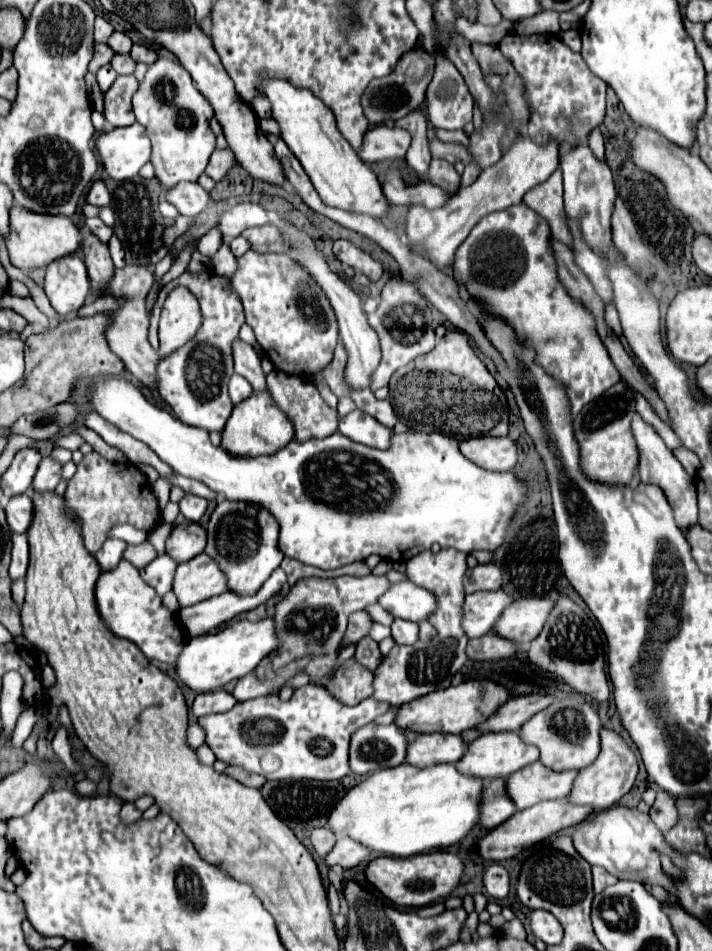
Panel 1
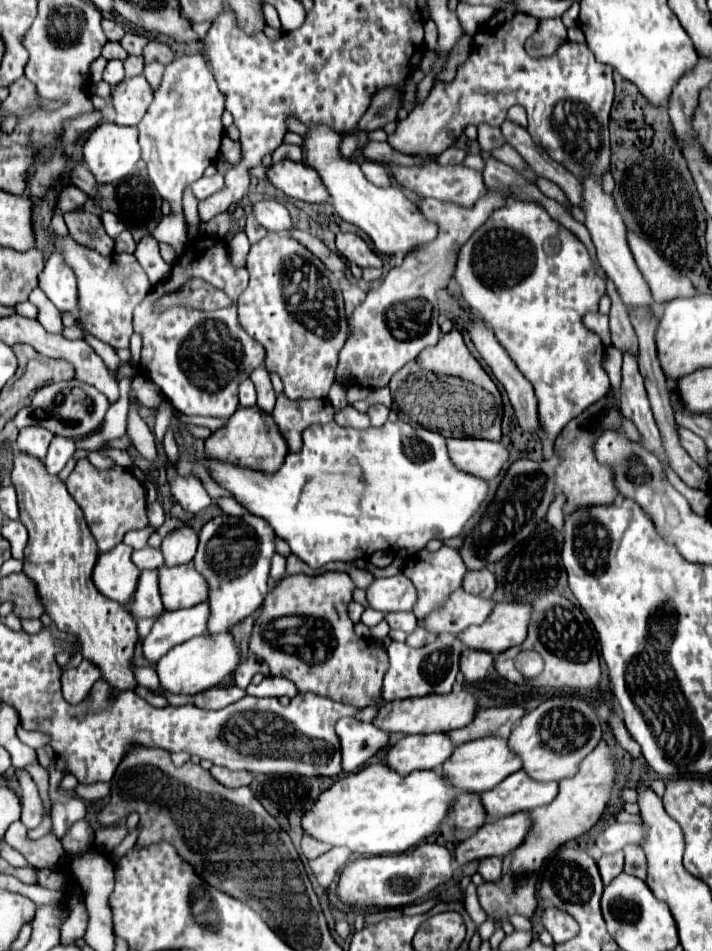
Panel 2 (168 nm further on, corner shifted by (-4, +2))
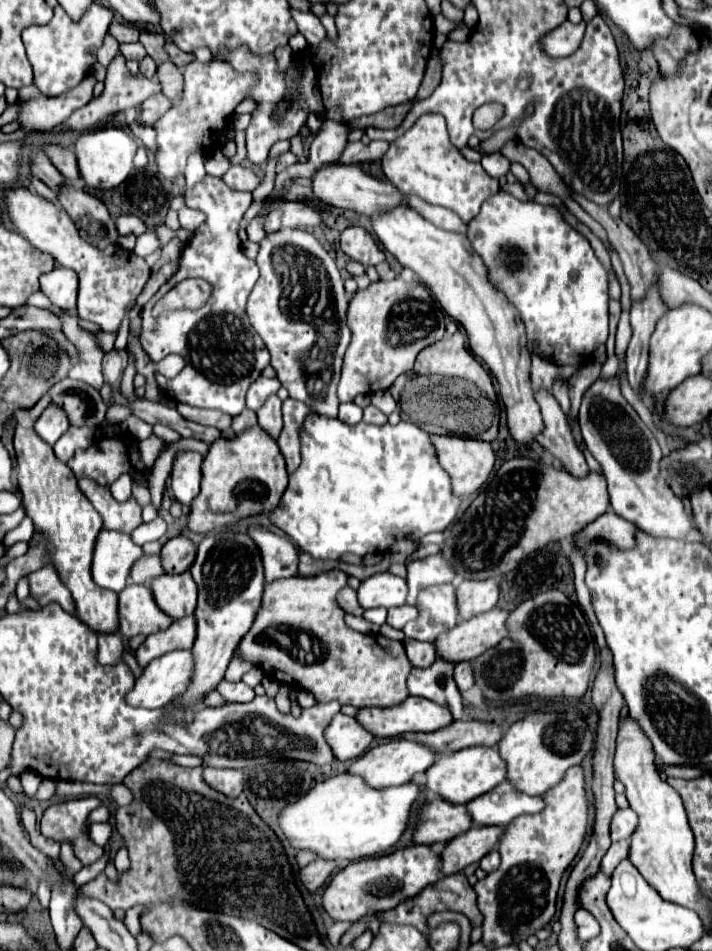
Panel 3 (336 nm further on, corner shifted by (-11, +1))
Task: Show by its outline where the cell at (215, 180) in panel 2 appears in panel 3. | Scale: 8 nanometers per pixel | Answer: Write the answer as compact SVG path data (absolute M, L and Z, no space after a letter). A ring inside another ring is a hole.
M243 165L231 167L231 169L223 175L223 181L225 181L231 189L235 189L235 191L249 191L249 193L251 193L255 187L259 187L259 183L261 183L259 175L257 175L253 169L243 167Z

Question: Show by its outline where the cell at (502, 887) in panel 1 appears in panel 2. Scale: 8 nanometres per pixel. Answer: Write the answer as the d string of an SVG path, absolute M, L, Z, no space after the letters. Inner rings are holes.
M496 856L484 858L484 860L480 862L478 872L482 874L484 880L488 880L488 882L498 882L498 878L500 878L500 874L502 874L502 858L496 858Z

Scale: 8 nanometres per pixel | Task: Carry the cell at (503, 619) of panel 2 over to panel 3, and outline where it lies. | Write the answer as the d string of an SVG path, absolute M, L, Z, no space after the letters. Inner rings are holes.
M495 607L493 611L457 623L451 631L445 631L439 639L435 639L437 657L447 659L449 663L473 661L483 651L495 647L503 637L507 637L507 617L509 611Z

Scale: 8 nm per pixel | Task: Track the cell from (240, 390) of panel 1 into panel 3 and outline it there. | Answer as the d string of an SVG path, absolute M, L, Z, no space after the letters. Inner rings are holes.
M261 375L257 381L251 383L251 387L247 391L247 409L257 411L271 395L275 395L279 391L279 387L281 387L279 379L275 379L275 377L267 379Z

